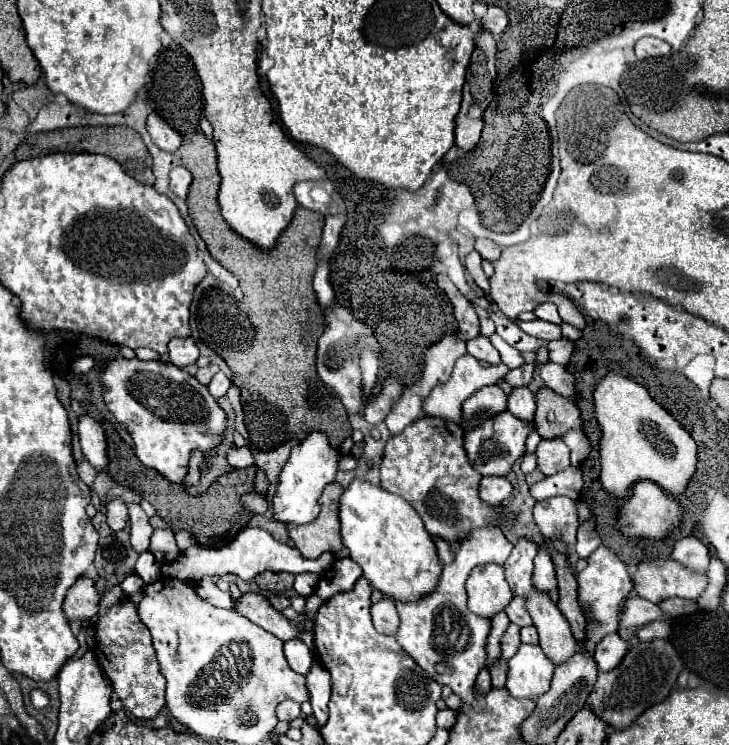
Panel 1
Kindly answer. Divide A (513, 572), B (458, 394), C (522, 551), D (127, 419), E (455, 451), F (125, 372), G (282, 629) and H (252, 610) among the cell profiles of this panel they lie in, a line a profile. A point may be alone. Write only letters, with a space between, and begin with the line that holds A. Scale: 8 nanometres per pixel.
A C
B
D F
E
G H

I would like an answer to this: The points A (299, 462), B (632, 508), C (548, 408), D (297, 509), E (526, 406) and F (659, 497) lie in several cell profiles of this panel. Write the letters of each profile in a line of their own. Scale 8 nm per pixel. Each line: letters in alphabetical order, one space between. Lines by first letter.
A D
B F
C
E

